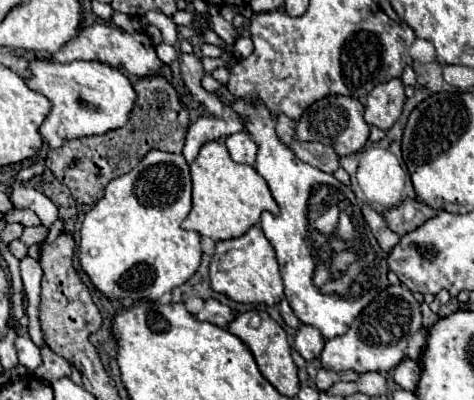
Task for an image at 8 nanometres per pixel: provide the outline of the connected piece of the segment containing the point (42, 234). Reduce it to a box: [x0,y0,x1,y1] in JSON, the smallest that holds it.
[20,225,48,247]

